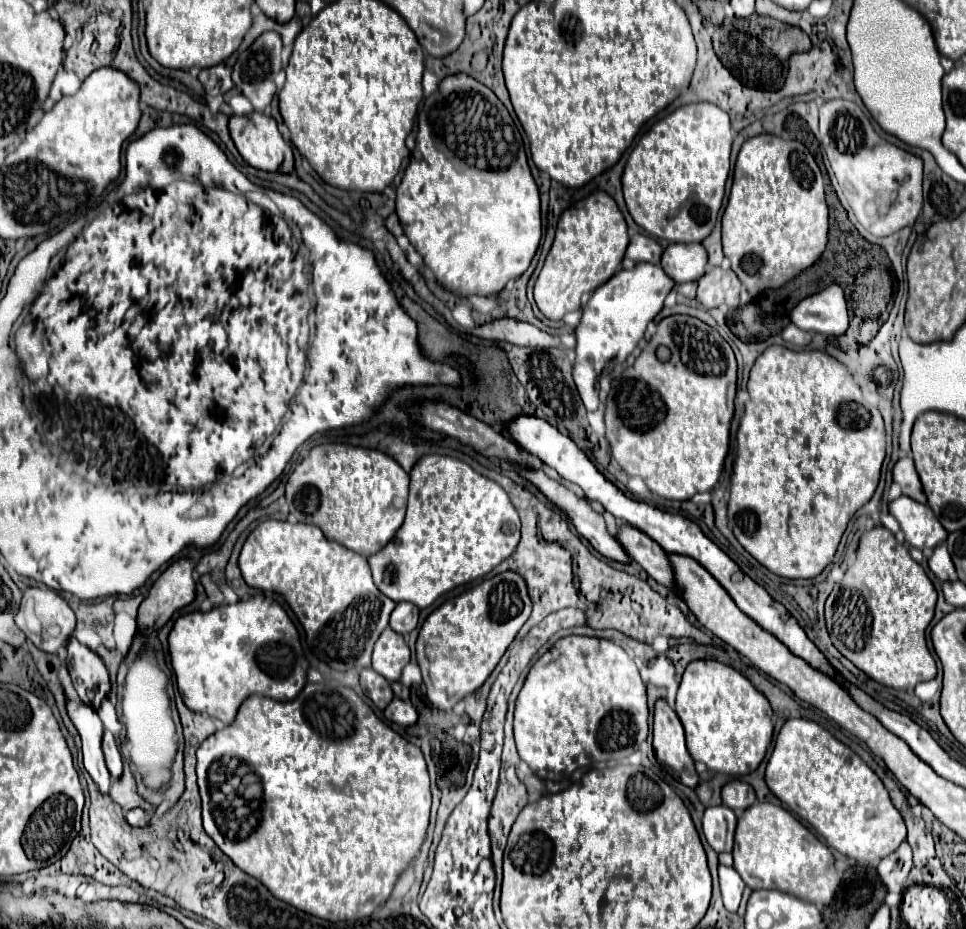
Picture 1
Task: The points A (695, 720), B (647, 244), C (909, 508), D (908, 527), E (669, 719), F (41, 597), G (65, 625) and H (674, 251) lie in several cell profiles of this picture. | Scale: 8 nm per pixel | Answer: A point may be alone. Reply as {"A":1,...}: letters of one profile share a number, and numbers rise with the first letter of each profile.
{"A":1,"B":2,"C":3,"D":3,"E":4,"F":5,"G":5,"H":6}

